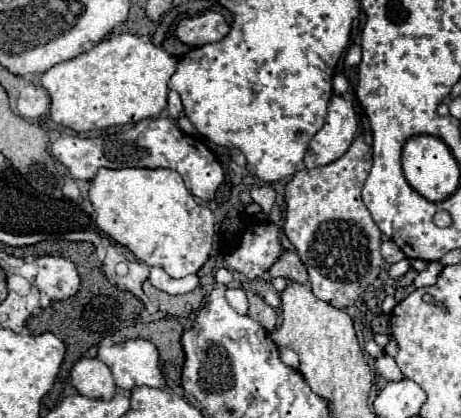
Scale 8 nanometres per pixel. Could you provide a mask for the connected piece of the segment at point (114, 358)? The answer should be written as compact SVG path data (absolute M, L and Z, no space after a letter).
M108 336L98 343L97 348L97 357L110 367L116 387L124 391L130 391L136 385L164 387L158 351L150 341L132 339L115 345Z

